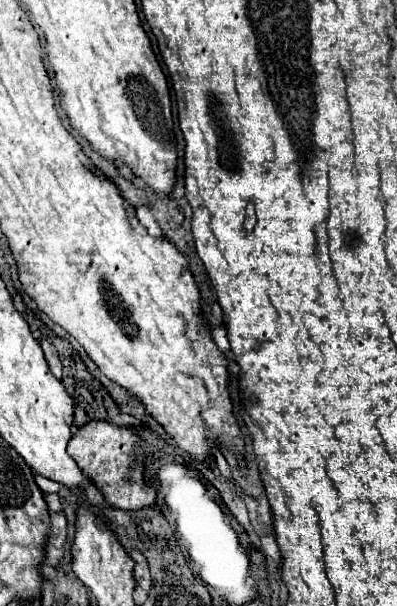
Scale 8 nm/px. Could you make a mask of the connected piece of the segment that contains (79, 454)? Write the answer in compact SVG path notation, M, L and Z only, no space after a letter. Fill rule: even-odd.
M90 422L82 426L68 442L68 454L90 476L90 480L102 488L106 502L120 510L140 510L156 502L156 490L146 484L140 472L134 474L134 448L138 440L140 436L128 428L116 426L112 422Z

